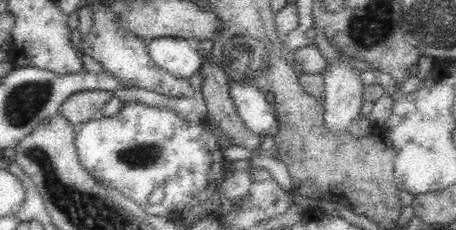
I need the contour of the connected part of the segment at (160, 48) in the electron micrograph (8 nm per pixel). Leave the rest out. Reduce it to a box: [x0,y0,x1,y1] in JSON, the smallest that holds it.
[147,37,201,78]

